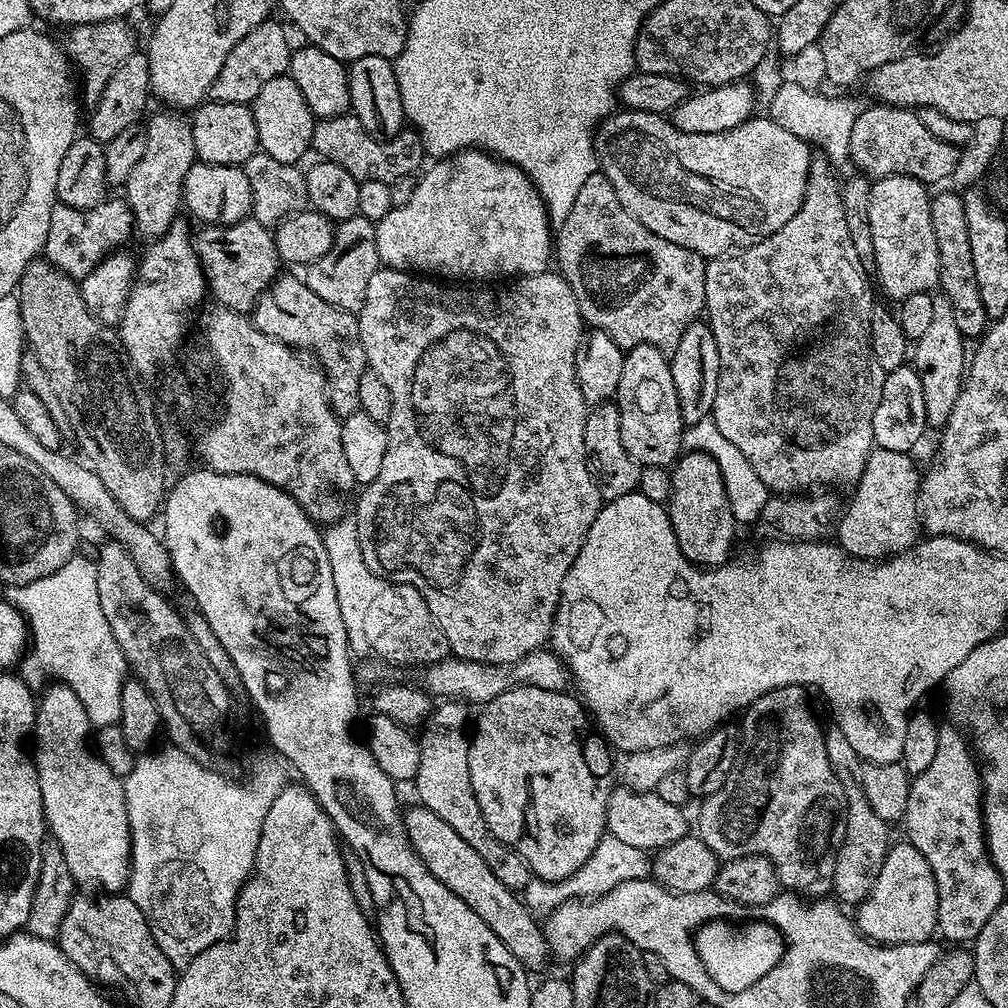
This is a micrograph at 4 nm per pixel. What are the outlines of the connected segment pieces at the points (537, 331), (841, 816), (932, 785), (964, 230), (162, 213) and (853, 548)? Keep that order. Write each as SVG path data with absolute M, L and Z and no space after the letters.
M382 266L376 271L374 278L370 278L370 286L366 286L366 302L358 314L360 341L362 342L362 350L364 351L367 367L374 374L378 374L378 378L382 378L382 382L386 382L386 387L390 389L390 414L392 417L388 419L386 425L388 429L388 445L386 446L386 458L382 462L382 470L378 473L378 478L374 478L374 482L363 485L362 491L359 493L359 496L361 495L360 501L358 501L358 496L354 504L354 512L356 508L354 519L356 521L356 529L358 530L358 542L362 546L362 558L366 562L366 566L370 566L370 570L374 570L376 576L391 580L395 584L412 586L418 590L419 594L422 594L422 598L426 600L426 604L430 608L430 613L433 614L438 626L441 627L442 633L449 640L451 655L455 659L469 660L475 664L511 666L520 661L526 653L533 652L536 648L543 648L549 643L552 635L552 623L556 617L558 602L562 594L562 584L566 582L566 574L570 570L570 566L574 566L574 558L578 558L578 550L582 550L584 536L590 530L590 526L594 526L594 518L599 514L602 507L600 488L596 485L595 475L589 465L588 455L586 454L586 442L584 441L586 418L588 417L590 406L582 398L582 390L576 381L576 351L580 349L580 342L585 335L586 325L584 319L580 316L578 302L574 298L574 290L570 290L568 283L564 281L563 276L556 270L539 272L533 276L522 276L513 279L511 282L501 283L499 286L468 286L465 287L468 288L465 292L460 289L463 287L452 286L456 288L447 288L444 284L447 283L437 282L435 279L425 278L420 274L399 272L396 268Z
M795 684L794 686L782 686L778 690L770 690L766 694L759 696L755 702L743 709L742 717L744 721L740 724L740 736L738 735L738 747L736 750L736 759L732 762L732 769L722 786L714 794L703 797L700 808L700 817L694 820L700 829L698 835L710 850L721 861L737 860L743 856L764 856L776 868L776 873L780 879L781 889L795 894L801 898L824 898L832 892L832 883L834 882L834 866L838 862L838 850L844 845L844 835L846 834L846 810L848 803L844 797L842 786L830 766L830 758L826 758L826 744L824 742L824 732L820 724L816 721L816 716L812 713L812 708L808 705L807 687Z
M941 726L938 730L938 750L934 753L934 762L922 770L922 774L911 777L910 794L906 800L906 814L902 827L907 843L913 844L930 862L930 870L934 874L934 882L938 886L938 922L939 935L945 936L956 946L964 946L975 941L976 936L986 926L990 914L1005 903L1006 886L994 866L988 853L988 841L984 834L984 806L982 803L982 781L980 765L969 741L963 732L955 726Z
M940 192L932 196L930 206L930 222L934 222L934 238L938 242L938 274L940 282L939 291L948 299L950 306L954 308L954 323L965 338L983 337L990 327L990 321L986 310L982 310L982 297L978 294L978 280L974 278L974 257L970 255L970 226L966 226L966 210L964 209L964 197L957 192Z
M160 110L146 120L148 137L146 138L146 151L143 152L138 166L130 170L130 178L122 186L122 196L132 211L132 222L137 233L145 236L145 241L155 242L161 236L168 233L170 227L178 218L176 211L181 211L184 199L184 179L192 164L197 163L196 151L194 150L194 134L192 133L192 121L183 111Z
M877 447L869 452L860 481L851 489L848 513L839 517L834 529L835 539L845 552L859 560L887 560L917 543L922 532L920 507L916 501L920 496L922 472L916 469L912 458L906 452Z

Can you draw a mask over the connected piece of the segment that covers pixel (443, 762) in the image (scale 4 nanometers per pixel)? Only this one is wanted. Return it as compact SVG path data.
M456 698L445 699L433 707L432 715L428 717L418 736L420 757L418 758L418 774L414 781L416 796L420 799L417 801L423 807L434 810L434 814L438 814L438 818L442 818L442 822L447 822L473 850L478 850L482 862L486 862L486 866L490 866L494 870L494 874L498 878L498 882L502 882L502 886L513 890L523 890L534 878L527 862L507 844L494 838L490 826L486 826L486 818L482 818L482 806L478 806L478 798L474 798L474 786L470 786L470 758L468 757L470 716L468 720L468 711L470 711L469 705Z

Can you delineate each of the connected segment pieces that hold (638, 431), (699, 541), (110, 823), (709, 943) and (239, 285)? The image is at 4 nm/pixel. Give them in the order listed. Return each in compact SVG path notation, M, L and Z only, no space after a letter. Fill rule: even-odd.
M649 344L627 349L614 403L618 406L622 424L622 446L626 446L630 458L642 466L662 468L671 465L681 455L686 425L678 402L678 390L674 390L674 374L670 374L670 360L665 352Z
M685 451L671 465L670 475L672 492L668 495L666 507L682 554L686 554L689 562L697 566L728 563L733 555L732 539L736 536L738 525L734 514L730 514L730 502L726 498L726 486L722 482L718 462L705 452Z
M52 682L39 697L36 705L36 726L34 741L34 763L38 774L38 786L42 790L42 806L44 822L51 839L62 846L62 858L66 858L66 866L70 866L70 874L77 885L93 884L108 894L120 894L127 889L128 876L132 872L132 839L128 825L128 811L124 797L124 781L102 762L96 755L90 737L94 725L89 722L86 706L70 690L68 684Z
M724 918L712 928L704 928L700 942L690 940L690 948L698 960L698 966L708 976L708 980L724 994L744 994L752 992L760 984L760 974L764 974L780 956L780 938L770 924L762 924L752 918Z
M245 218L233 224L204 226L201 229L200 233L195 233L194 243L211 299L213 296L219 307L228 308L232 312L251 313L256 307L257 298L272 287L272 281L282 268L269 225Z

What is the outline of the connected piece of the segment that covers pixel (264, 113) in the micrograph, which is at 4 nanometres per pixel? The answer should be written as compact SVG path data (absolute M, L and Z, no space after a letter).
M285 74L270 78L270 82L258 90L258 98L252 100L250 107L258 126L259 151L270 154L270 158L277 162L299 165L300 159L312 148L317 119L312 115L310 106L306 106L306 98L302 98L302 90L294 86L291 76Z

